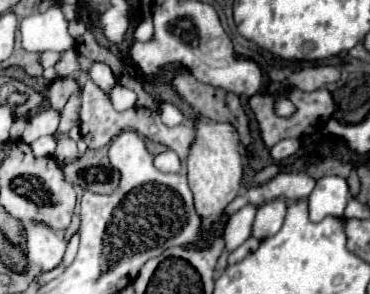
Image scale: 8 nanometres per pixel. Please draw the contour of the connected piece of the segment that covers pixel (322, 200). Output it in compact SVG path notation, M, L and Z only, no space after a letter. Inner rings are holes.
M332 175L332 177L318 179L314 191L308 197L310 219L314 223L318 223L328 215L342 217L348 199L350 199L348 185L346 185L346 181L342 177Z

